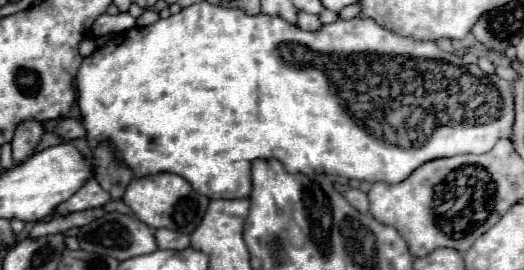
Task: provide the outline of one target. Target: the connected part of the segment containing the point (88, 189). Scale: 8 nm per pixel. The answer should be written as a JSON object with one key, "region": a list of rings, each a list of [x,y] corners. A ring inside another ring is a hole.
{"region":[[[88,179],[70,199],[66,199],[64,203],[60,203],[56,207],[58,215],[66,215],[66,213],[74,213],[74,211],[86,211],[86,209],[96,209],[102,207],[110,201],[108,193],[96,183],[96,179]]]}

